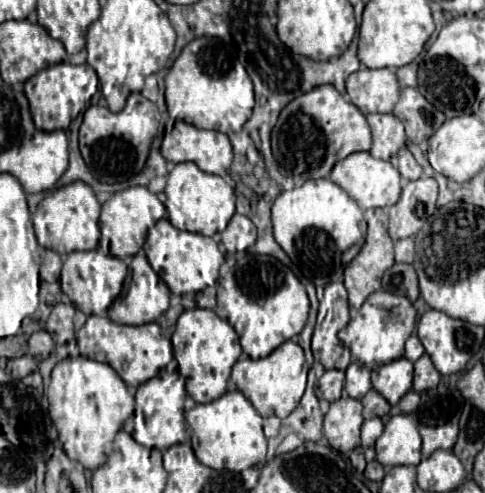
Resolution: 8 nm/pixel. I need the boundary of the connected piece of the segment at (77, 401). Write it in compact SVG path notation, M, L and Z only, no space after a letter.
M88 357L60 361L52 371L46 397L50 401L48 411L52 423L58 431L58 439L66 455L90 471L106 463L116 433L134 413L134 397L128 393L116 371L108 363L92 361Z

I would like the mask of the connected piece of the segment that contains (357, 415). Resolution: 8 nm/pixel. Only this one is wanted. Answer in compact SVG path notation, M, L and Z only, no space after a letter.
M342 397L330 403L328 413L324 415L324 437L330 447L346 453L360 445L360 427L364 423L362 403L352 397Z

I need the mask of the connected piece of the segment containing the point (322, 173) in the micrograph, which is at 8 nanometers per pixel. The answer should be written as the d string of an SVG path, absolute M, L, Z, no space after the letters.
M332 85L314 87L296 97L280 111L278 123L272 129L272 153L296 181L328 177L336 161L356 151L370 151L370 147L372 135L366 117Z

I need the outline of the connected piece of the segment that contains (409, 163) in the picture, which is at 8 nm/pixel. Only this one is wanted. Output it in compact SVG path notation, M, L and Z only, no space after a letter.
M404 147L400 149L394 157L392 157L392 165L400 171L400 175L410 181L410 179L418 179L422 175L422 167L416 163L416 159L412 157L412 153Z

